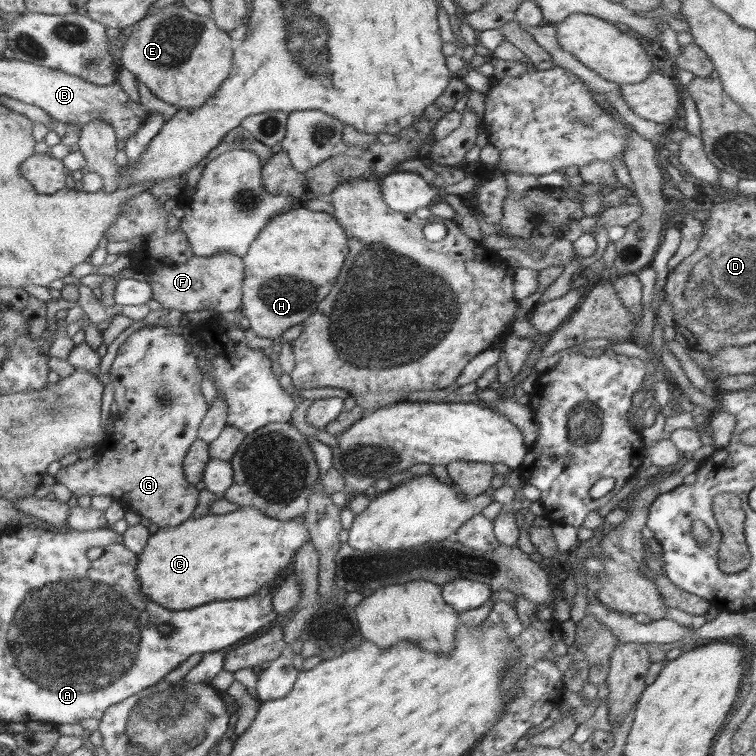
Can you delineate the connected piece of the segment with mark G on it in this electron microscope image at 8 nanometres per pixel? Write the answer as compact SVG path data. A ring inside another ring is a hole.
M160 325L145 326L130 334L117 351L105 383L111 383L118 412L114 414L114 431L98 443L94 455L74 464L63 463L56 482L64 484L74 496L112 496L124 511L148 518L160 529L170 529L192 516L199 501L199 490L185 480L184 456L194 440L209 405L200 390L202 372L198 358L192 353L193 342L187 335L178 335Z

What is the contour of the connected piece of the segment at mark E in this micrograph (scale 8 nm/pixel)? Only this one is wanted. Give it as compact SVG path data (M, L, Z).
M180 4L160 8L158 12L148 12L142 20L132 24L132 34L117 56L120 68L126 68L150 89L162 102L176 106L177 110L200 108L206 100L220 88L232 70L233 49L236 45L229 33L220 30L215 20L190 12Z

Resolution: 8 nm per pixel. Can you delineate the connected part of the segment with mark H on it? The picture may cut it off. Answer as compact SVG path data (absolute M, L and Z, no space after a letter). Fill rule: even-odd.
M300 204L280 215L280 218L268 222L268 225L260 230L256 241L252 242L243 259L245 274L241 308L244 316L250 321L252 331L258 337L274 340L292 326L304 323L336 282L336 276L340 274L349 252L347 243L344 230L332 215L313 212Z

